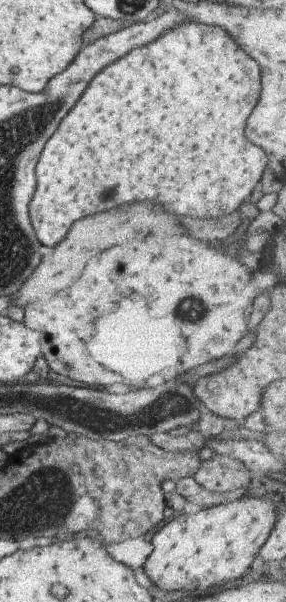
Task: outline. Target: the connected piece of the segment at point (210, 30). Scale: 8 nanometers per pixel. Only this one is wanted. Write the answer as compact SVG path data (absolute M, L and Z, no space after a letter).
M193 21L175 24L159 34L155 41L132 49L121 59L106 65L93 76L83 90L83 95L79 97L79 101L59 122L40 151L34 171L37 189L28 203L28 214L37 241L41 245L56 246L67 235L71 223L77 219L99 213L99 211L107 211L125 203L133 203L133 201L157 201L167 211L189 215L189 217L219 217L240 209L243 201L248 199L251 189L255 187L255 183L259 181L267 163L265 153L253 143L249 143L243 135L245 119L255 107L257 99L259 99L259 67L251 57L247 57L247 53L243 53L233 43L233 39L227 35L227 31L221 29L221 26Z

